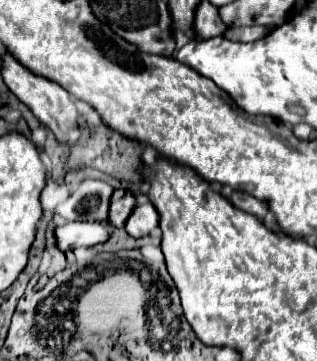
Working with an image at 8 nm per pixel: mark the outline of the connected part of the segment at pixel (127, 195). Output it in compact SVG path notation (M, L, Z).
M116 189L112 193L112 199L110 199L110 211L108 211L108 221L112 227L124 227L128 215L132 213L136 205L136 199L130 191L124 191L124 189Z

